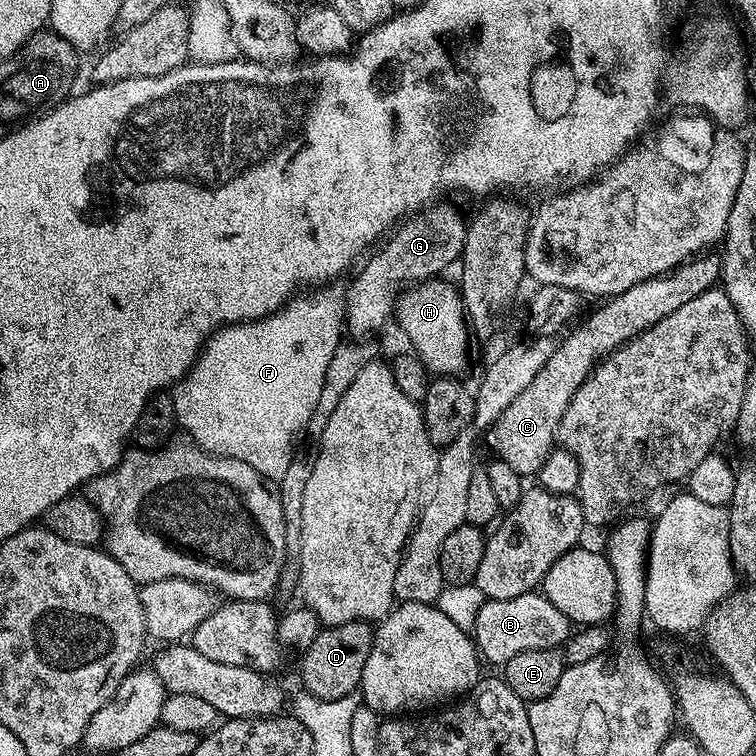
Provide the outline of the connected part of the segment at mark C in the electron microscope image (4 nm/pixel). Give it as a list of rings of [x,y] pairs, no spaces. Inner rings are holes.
[[[712,255],[693,256],[664,276],[638,282],[638,286],[630,286],[630,290],[621,296],[605,299],[601,303],[604,305],[594,309],[585,324],[574,332],[569,331],[563,337],[565,340],[561,339],[557,343],[554,354],[550,354],[550,362],[546,362],[546,366],[534,374],[530,384],[506,406],[506,410],[502,410],[500,417],[488,429],[486,439],[496,451],[495,459],[506,462],[506,466],[510,466],[510,470],[514,470],[521,478],[535,477],[556,444],[558,422],[578,386],[591,374],[601,358],[616,351],[621,344],[628,343],[635,336],[640,336],[650,326],[662,322],[662,318],[674,314],[674,310],[686,306],[690,298],[698,298],[698,294],[713,287],[720,280],[721,257]]]

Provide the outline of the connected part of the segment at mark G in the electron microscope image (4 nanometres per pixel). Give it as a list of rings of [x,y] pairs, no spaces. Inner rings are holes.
[[[429,206],[405,219],[383,241],[384,249],[381,252],[373,251],[363,261],[365,264],[359,265],[360,273],[353,278],[352,285],[346,288],[343,323],[347,335],[348,332],[352,335],[349,337],[368,338],[371,332],[378,331],[387,320],[393,319],[396,297],[405,286],[439,277],[443,268],[450,267],[452,263],[455,265],[461,259],[464,239],[468,233],[466,216],[464,220],[458,209],[440,207]]]

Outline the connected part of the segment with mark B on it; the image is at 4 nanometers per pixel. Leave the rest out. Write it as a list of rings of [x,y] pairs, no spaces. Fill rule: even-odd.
[[[533,590],[518,598],[505,600],[485,600],[474,618],[470,635],[476,645],[476,651],[485,661],[503,666],[522,651],[559,649],[572,635],[574,625],[539,591]]]

